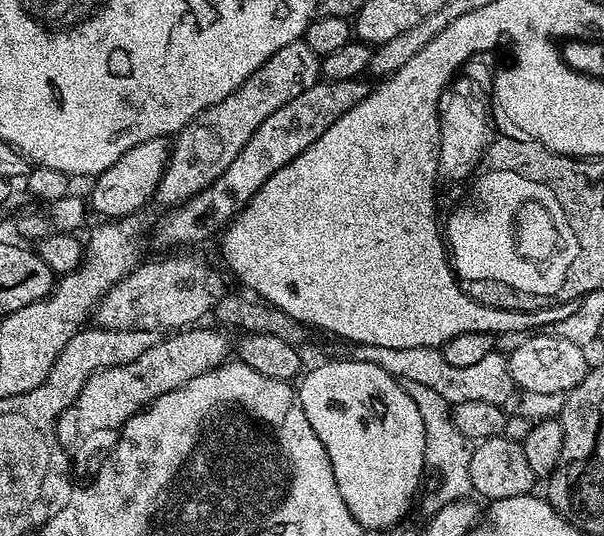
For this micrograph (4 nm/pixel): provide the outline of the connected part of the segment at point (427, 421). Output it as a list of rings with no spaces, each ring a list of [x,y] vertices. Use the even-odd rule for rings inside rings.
[[[407,379],[402,380],[402,385],[405,393],[409,393],[409,397],[413,397],[413,405],[417,405],[417,410],[421,413],[421,422],[425,424],[426,470],[435,471],[436,477],[439,478],[435,491],[429,492],[427,500],[423,503],[424,516],[430,517],[436,515],[445,505],[458,499],[468,498],[472,494],[469,481],[469,457],[473,443],[472,440],[463,436],[461,429],[457,429],[457,425],[453,425],[449,404],[436,390],[429,389],[420,382]]]

